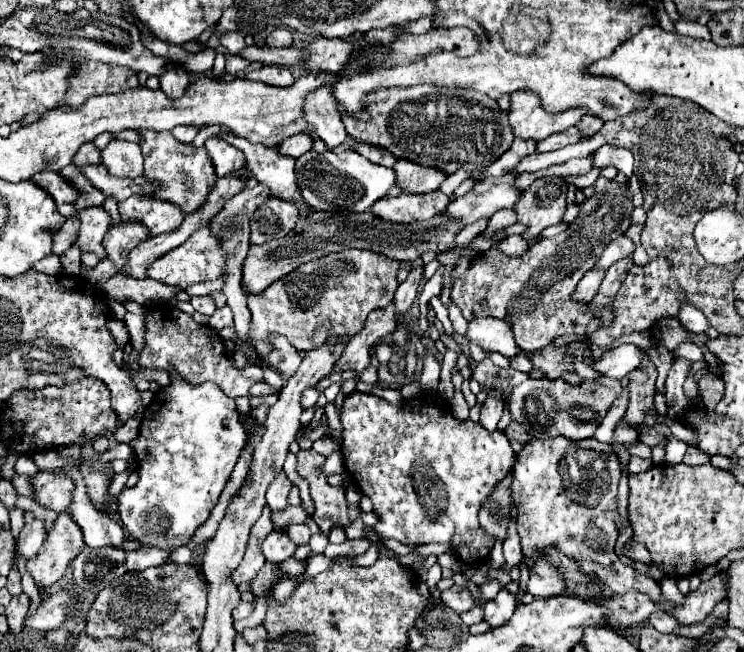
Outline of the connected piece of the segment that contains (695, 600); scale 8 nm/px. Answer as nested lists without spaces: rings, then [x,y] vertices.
[[[718,572],[714,578],[702,582],[696,592],[690,592],[688,602],[670,614],[678,616],[682,624],[704,622],[704,618],[712,612],[712,608],[726,596],[726,592],[728,592],[728,576]]]

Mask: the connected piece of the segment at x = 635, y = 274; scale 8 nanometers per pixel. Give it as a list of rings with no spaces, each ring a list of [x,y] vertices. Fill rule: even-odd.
[[[658,256],[658,258],[650,260],[646,266],[634,264],[628,270],[626,280],[622,282],[622,288],[618,290],[614,304],[610,306],[614,320],[608,326],[600,326],[596,332],[592,332],[588,336],[588,340],[590,340],[590,344],[596,344],[600,348],[610,348],[624,334],[648,332],[662,318],[676,318],[678,312],[680,312],[680,306],[684,302],[688,302],[686,290],[672,276],[672,264],[670,264],[668,258]]]

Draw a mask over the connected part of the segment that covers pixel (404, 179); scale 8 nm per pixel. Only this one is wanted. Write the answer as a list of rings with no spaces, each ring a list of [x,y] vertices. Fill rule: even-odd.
[[[398,160],[394,164],[394,170],[398,172],[398,186],[402,186],[406,192],[414,194],[426,194],[440,188],[444,178],[448,176],[440,168],[428,168],[414,164],[410,160]]]

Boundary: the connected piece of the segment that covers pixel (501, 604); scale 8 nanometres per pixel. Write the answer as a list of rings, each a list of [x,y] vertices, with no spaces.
[[[502,588],[496,600],[490,600],[484,606],[484,620],[490,624],[490,628],[498,628],[510,620],[514,610],[516,610],[516,596]]]

